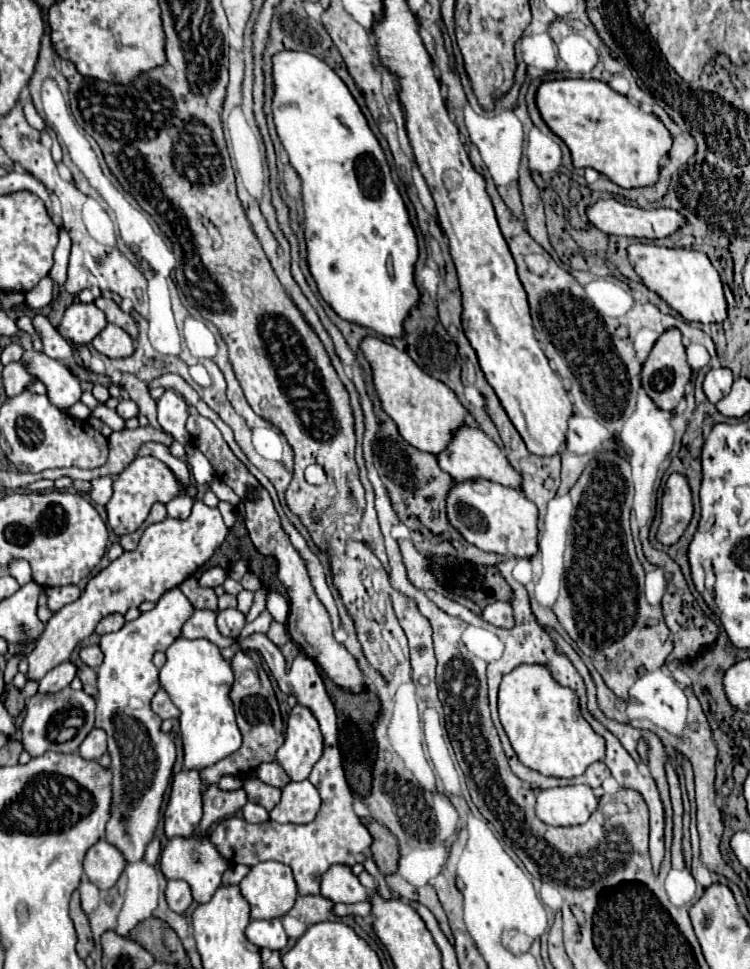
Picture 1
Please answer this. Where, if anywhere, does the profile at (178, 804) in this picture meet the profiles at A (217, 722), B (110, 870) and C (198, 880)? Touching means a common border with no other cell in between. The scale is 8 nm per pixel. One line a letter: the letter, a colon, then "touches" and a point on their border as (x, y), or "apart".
A: touches (193, 769)
B: apart
C: touches (183, 837)

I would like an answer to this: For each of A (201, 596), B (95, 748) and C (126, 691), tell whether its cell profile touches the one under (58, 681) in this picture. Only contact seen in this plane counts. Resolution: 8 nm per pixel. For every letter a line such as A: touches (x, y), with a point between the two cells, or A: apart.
A: apart
B: apart
C: apart

